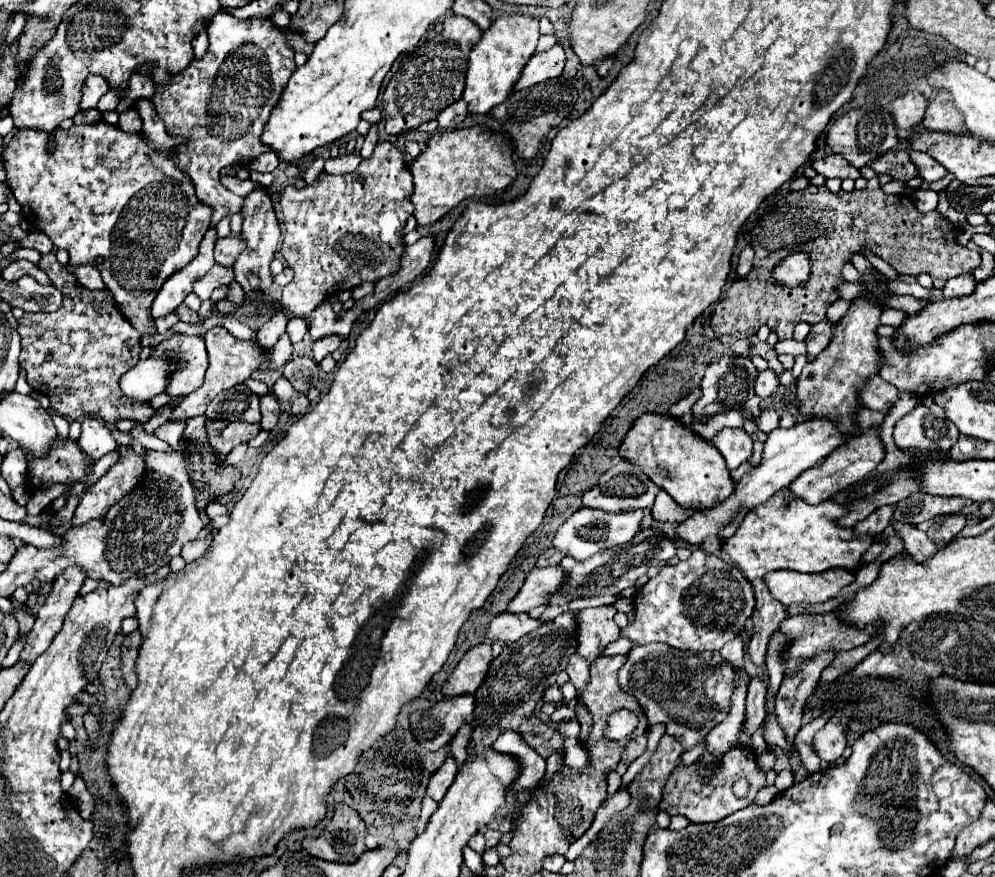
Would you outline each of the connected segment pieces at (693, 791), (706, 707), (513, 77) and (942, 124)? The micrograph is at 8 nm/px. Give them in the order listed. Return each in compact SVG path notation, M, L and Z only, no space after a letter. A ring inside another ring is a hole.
M733 746L719 758L719 768L713 768L711 776L703 776L699 764L709 764L713 768L715 756L705 754L699 762L693 762L689 766L679 766L667 780L667 786L663 788L663 798L659 802L659 810L665 810L667 814L683 814L689 818L689 822L719 822L727 818L729 814L747 808L753 804L753 798L759 788L765 786L765 772L757 766L757 754L751 746ZM739 778L745 778L749 782L749 792L743 798L737 798L733 794L733 782Z
M663 642L635 644L619 670L619 686L635 696L649 724L665 724L667 734L679 736L685 750L705 738L727 716L727 704L735 686L735 670L719 652L677 650Z
M501 16L493 22L493 26L483 32L481 40L471 50L467 80L463 100L467 102L469 114L487 114L493 106L503 104L515 90L515 84L527 66L529 58L535 54L539 40L539 22L531 16Z
M939 92L929 102L923 126L927 130L937 130L937 132L951 132L951 134L963 132L963 114L957 112L957 106L951 102L953 100L949 92Z

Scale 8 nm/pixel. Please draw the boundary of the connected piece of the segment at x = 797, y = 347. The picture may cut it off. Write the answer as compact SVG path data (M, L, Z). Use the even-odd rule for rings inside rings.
M779 340L775 344L777 354L791 354L791 356L799 356L801 352L805 354L805 344L797 342L797 340Z

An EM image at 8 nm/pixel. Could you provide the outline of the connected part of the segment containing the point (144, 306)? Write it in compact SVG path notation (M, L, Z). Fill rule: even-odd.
M105 120L97 122L97 124L81 124L81 126L71 126L69 130L63 128L55 128L53 132L37 132L37 130L17 130L15 138L11 140L9 148L5 150L3 158L7 160L5 170L7 170L7 184L15 196L15 200L21 204L21 212L23 218L39 232L45 232L55 248L63 248L69 254L69 264L71 266L83 266L83 264L93 264L101 276L105 286L109 288L109 292L113 294L119 310L123 312L123 316L127 320L131 320L131 324L139 330L139 334L155 334L155 326L153 326L153 318L149 314L149 306L151 300L155 298L155 292L159 292L161 284L167 280L167 276L175 274L177 270L185 268L197 254L199 254L199 244L203 234L207 232L211 218L213 218L213 208L203 204L197 194L195 194L195 186L193 180L189 178L189 174L185 170L181 170L177 166L177 158L175 158L175 148L169 148L165 152L157 152L155 148L149 146L145 134L129 134L123 132L119 126L109 124ZM49 144L55 144L53 148L49 148Z

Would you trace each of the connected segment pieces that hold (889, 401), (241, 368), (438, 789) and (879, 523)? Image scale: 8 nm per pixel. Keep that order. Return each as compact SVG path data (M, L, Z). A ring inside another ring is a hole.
M873 376L865 388L861 388L861 402L865 408L871 410L879 410L883 414L889 414L891 408L897 404L899 400L899 388L895 388L893 384L887 384L881 376Z
M215 326L205 334L205 344L207 344L207 352L209 352L209 368L205 374L205 382L201 388L197 388L195 392L191 392L189 396L183 398L183 402L171 412L169 420L189 420L193 416L203 416L209 402L223 390L233 388L235 384L245 382L253 370L257 370L263 362L263 350L257 348L257 344L253 342L245 342L235 338L229 330L225 330L223 326Z
M449 756L449 758L441 764L441 768L431 774L429 784L427 784L427 794L429 794L435 802L439 802L439 798L445 796L447 788L451 786L451 782L453 782L453 778L455 778L455 772L457 772L457 762L455 762L453 756Z
M883 506L883 508L877 508L869 518L861 520L859 524L855 524L853 532L857 536L881 536L881 532L889 526L891 522L891 516L893 516L893 510L895 506Z

